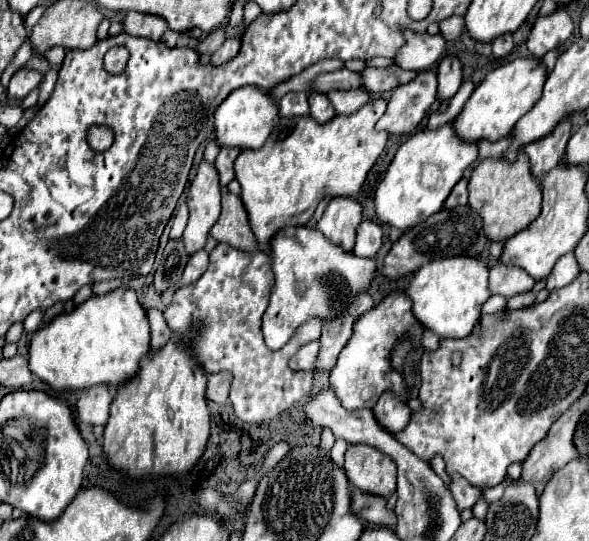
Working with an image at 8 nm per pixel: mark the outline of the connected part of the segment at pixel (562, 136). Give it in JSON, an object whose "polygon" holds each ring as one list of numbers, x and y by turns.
{"polygon":[[563,120,551,134,525,148,525,154,529,156,531,162,531,174,537,178,539,184,549,170,553,170,563,162,569,136,571,136,571,122]]}

